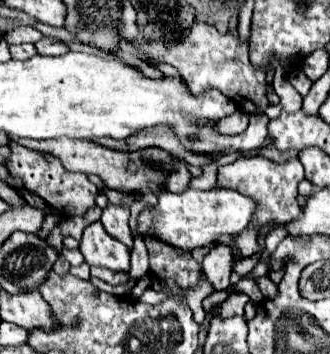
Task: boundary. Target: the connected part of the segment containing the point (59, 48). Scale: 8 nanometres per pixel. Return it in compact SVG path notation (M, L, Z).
M43 38L43 40L39 40L39 42L35 44L35 48L37 48L37 54L41 54L41 56L61 56L61 54L69 52L69 48L67 48L63 42L57 42L57 40L53 40L53 38Z

